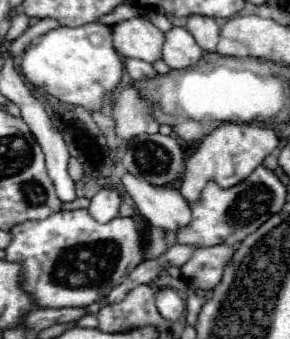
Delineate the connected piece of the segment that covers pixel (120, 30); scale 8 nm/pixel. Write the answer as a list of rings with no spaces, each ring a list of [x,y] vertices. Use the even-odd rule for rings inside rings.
[[[134,17],[114,25],[114,47],[122,57],[134,57],[148,63],[162,59],[164,33],[144,17]]]

